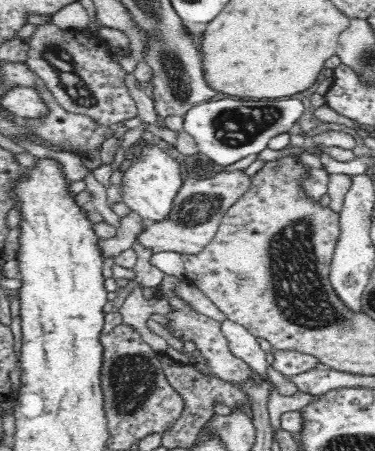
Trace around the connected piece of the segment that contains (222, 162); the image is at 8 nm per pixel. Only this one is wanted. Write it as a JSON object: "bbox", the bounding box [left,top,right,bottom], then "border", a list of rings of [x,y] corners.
{"bbox":[183,97,303,167],"border":[[[228,97],[194,107],[184,117],[183,126],[197,143],[199,151],[216,165],[226,167],[244,157],[255,157],[262,149],[266,149],[272,137],[286,133],[303,111],[302,103],[294,97],[257,101]]]}

